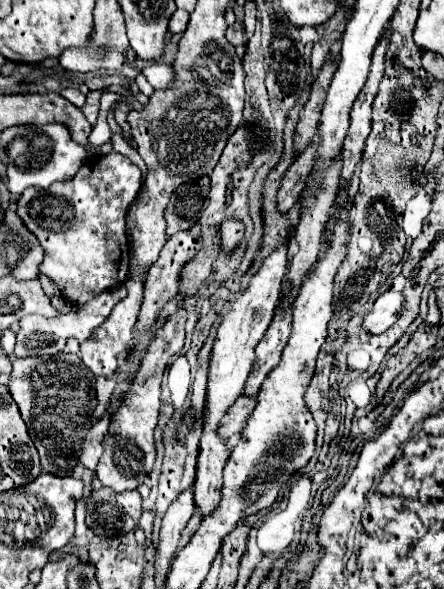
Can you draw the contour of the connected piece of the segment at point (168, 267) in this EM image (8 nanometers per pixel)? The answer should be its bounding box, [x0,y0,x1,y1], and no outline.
[134,230,202,336]

